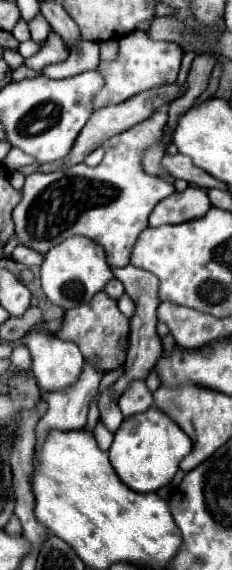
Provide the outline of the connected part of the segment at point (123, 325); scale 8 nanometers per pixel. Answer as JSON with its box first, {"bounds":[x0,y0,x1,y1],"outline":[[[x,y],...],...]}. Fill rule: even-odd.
{"bounds":[58,291,130,371],"outline":[[[102,291],[102,293],[96,293],[90,303],[66,311],[64,325],[58,331],[58,337],[76,343],[86,359],[98,359],[100,357],[102,369],[104,371],[112,371],[112,369],[120,367],[124,363],[124,359],[126,359],[126,353],[122,351],[122,341],[126,341],[128,331],[130,331],[128,317],[124,317],[120,313],[118,305],[116,305],[116,301],[112,301]]]}

